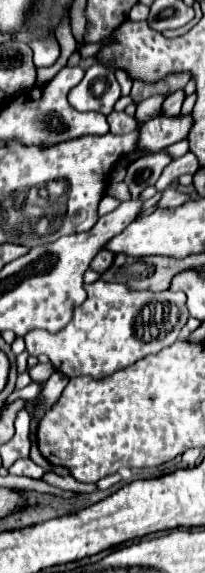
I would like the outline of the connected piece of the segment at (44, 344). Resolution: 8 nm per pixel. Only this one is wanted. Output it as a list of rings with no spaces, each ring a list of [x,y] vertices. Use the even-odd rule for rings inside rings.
[[[96,280],[92,284],[84,284],[84,290],[88,298],[74,310],[74,320],[60,330],[58,334],[50,334],[46,330],[32,330],[30,334],[24,336],[26,350],[30,356],[40,356],[46,354],[54,368],[58,372],[64,372],[66,376],[92,376],[92,378],[106,378],[140,358],[148,354],[158,354],[160,350],[172,346],[182,330],[182,326],[188,320],[188,310],[186,310],[186,294],[184,292],[140,292],[140,290],[128,290],[124,284],[112,284],[112,282],[102,282]]]

